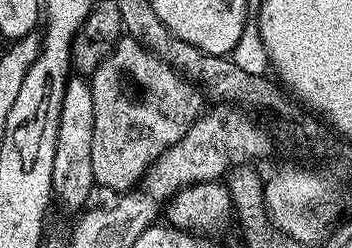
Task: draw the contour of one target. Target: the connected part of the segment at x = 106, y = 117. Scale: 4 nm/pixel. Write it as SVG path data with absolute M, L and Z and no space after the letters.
M123 36L114 45L114 50L107 55L100 67L96 67L96 71L89 78L90 90L92 91L92 107L94 108L94 130L92 131L92 175L95 182L99 186L102 185L106 189L118 189L114 191L129 191L139 184L140 171L149 169L150 164L156 160L160 154L167 149L172 143L176 143L188 131L188 127L192 127L195 121L198 120L200 114L203 112L202 97L204 101L203 90L199 89L193 81L182 76L176 72L172 67L168 67L168 63L164 63L152 51L148 51L140 43L136 43L132 38Z

